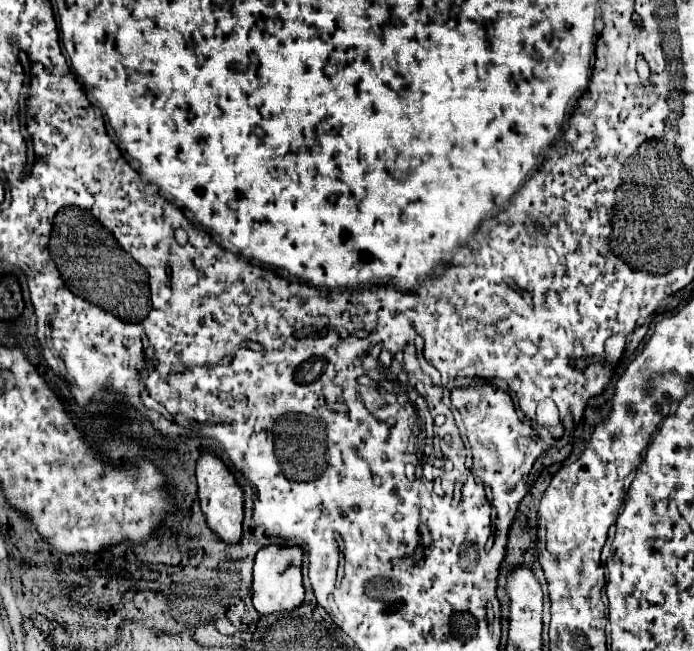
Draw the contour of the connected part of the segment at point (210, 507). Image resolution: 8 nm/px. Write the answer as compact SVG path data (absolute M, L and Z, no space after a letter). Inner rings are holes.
M204 451L200 455L196 463L196 477L198 477L198 497L200 497L200 505L206 515L208 527L228 543L240 541L242 519L244 519L244 491L238 485L236 477L230 473L230 469L214 451Z

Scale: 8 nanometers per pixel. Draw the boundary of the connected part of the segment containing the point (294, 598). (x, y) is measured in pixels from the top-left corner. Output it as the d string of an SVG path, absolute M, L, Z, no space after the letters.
M268 545L256 553L254 565L254 583L252 583L252 603L258 613L276 613L290 611L302 605L304 585L302 585L302 547L278 547Z

